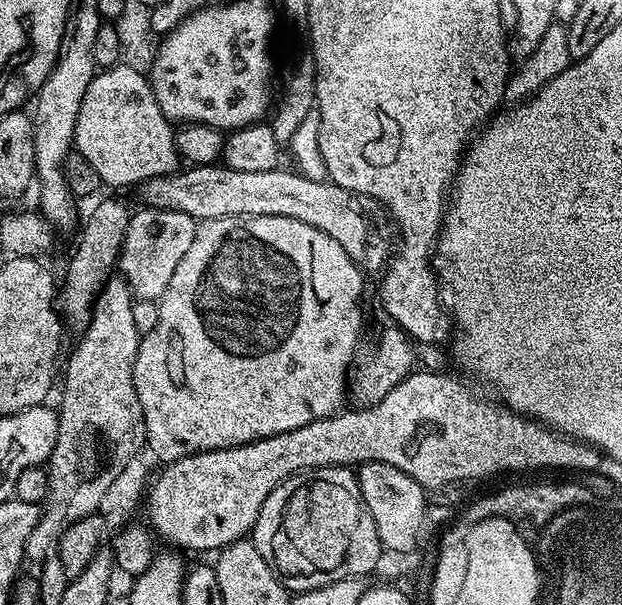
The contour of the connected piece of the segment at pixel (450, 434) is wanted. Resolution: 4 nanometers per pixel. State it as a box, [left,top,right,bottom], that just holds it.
[145,371,605,553]

